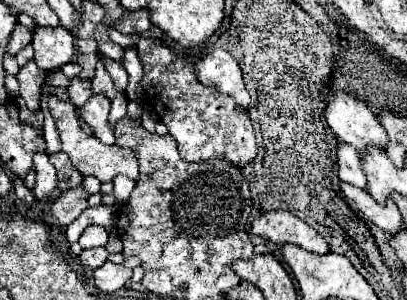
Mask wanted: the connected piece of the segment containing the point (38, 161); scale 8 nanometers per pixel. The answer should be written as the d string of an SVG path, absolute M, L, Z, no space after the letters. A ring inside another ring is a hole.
M37 152L33 156L33 166L37 172L37 182L33 188L37 200L45 202L45 200L49 200L49 196L51 196L51 200L55 200L57 198L57 190L55 190L57 182L55 182L55 168L49 162L49 156L45 152Z

